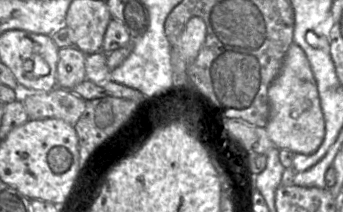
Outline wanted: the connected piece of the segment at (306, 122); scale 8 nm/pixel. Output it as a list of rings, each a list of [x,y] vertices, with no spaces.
[[[292,43],[284,57],[277,77],[268,88],[269,117],[266,132],[278,149],[311,155],[322,144],[325,123],[320,105],[317,83],[304,50]]]

